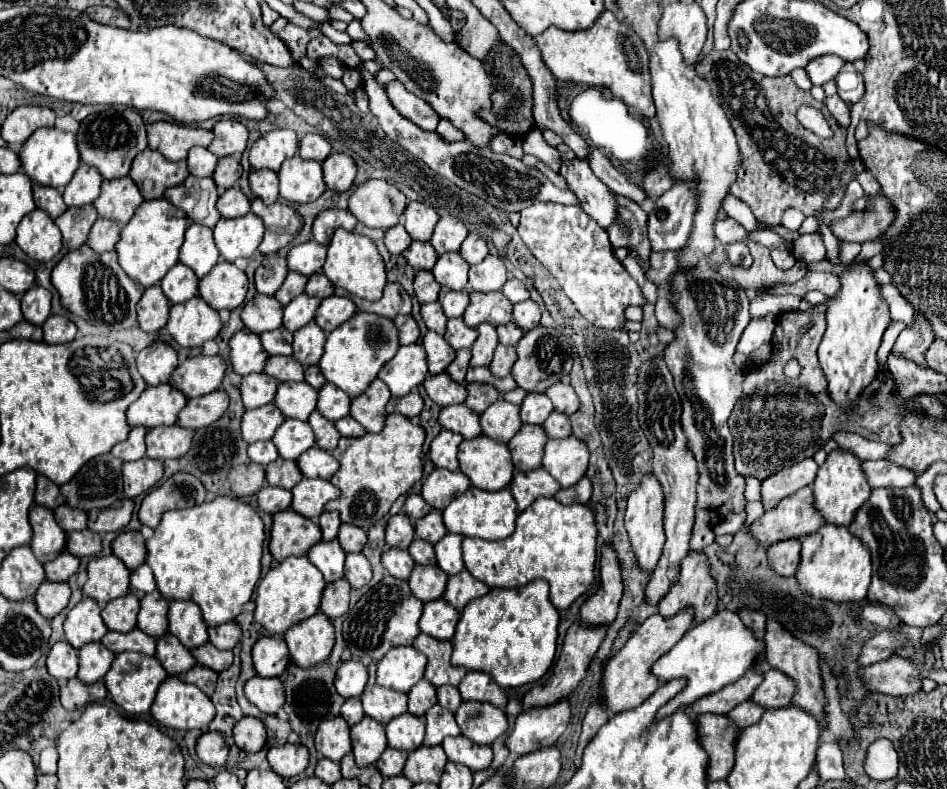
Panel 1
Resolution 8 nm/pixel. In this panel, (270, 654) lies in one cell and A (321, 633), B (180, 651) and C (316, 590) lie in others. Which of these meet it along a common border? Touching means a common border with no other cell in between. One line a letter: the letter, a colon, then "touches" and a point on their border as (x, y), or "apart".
A: touches (287, 648)
B: apart
C: touches (272, 634)

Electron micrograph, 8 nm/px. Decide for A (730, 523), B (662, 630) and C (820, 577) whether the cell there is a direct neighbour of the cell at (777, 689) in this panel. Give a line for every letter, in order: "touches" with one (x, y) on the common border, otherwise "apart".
A: apart
B: apart
C: apart

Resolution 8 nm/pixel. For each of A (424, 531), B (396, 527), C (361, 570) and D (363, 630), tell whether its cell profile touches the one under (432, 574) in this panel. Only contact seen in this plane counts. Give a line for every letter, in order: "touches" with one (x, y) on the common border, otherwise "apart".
A: apart
B: apart
C: apart
D: touches (413, 593)

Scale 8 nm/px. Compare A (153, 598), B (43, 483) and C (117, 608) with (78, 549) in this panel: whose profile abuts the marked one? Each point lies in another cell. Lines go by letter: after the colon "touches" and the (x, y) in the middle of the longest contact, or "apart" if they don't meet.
A: apart
B: apart
C: apart

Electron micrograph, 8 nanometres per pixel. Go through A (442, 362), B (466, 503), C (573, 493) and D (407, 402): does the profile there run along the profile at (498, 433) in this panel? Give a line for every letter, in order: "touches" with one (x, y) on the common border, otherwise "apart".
A: apart
B: apart
C: apart
D: apart

